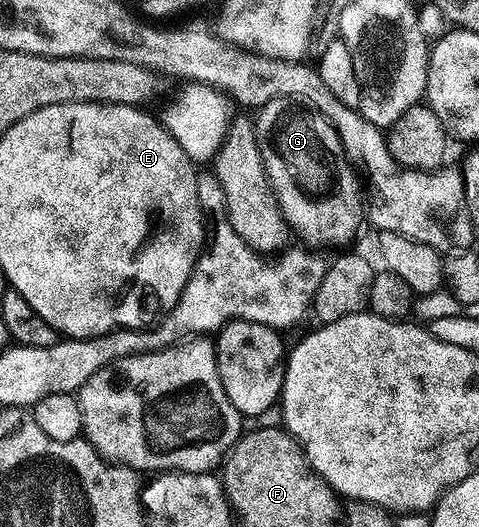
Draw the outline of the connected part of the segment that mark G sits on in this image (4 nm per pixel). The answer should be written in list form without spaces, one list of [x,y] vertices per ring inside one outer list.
[[[278,96],[269,101],[258,109],[257,119],[255,120],[255,133],[257,134],[257,142],[261,150],[261,158],[265,162],[265,170],[267,177],[271,183],[271,189],[275,191],[275,196],[279,200],[279,209],[283,212],[283,217],[287,219],[288,225],[292,229],[295,228],[304,236],[306,243],[311,246],[323,246],[319,244],[347,244],[355,236],[355,231],[362,225],[365,220],[365,204],[359,201],[359,192],[361,196],[361,180],[357,175],[356,169],[352,168],[347,162],[346,156],[343,155],[343,148],[339,144],[337,134],[333,130],[333,126],[329,126],[329,122],[325,122],[325,118],[321,118],[321,114],[317,114],[312,108],[308,108],[299,103],[298,100],[290,100],[284,96]]]

